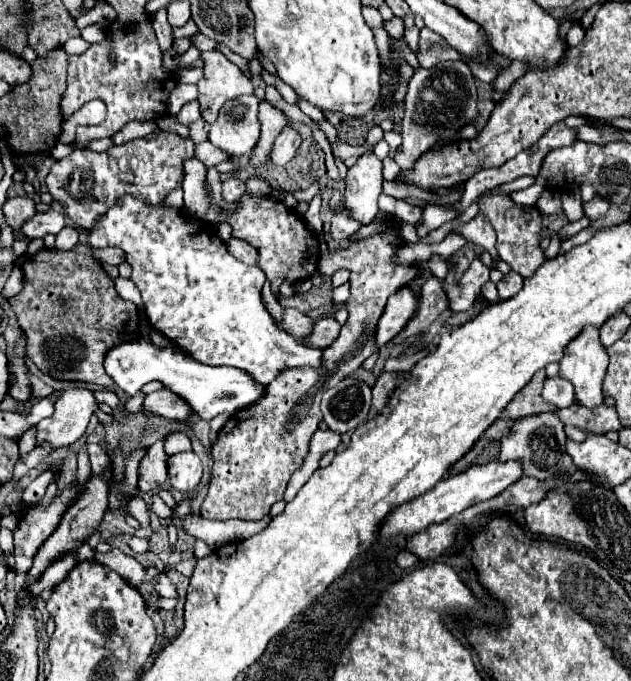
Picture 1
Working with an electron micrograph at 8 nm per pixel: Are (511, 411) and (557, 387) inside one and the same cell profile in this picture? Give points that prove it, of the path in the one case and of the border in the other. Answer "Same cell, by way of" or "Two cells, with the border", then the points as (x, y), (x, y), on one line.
Two cells, with the border (547, 376), (547, 379), (544, 381), (543, 384), (541, 396), (547, 404), (553, 405), (557, 408)

